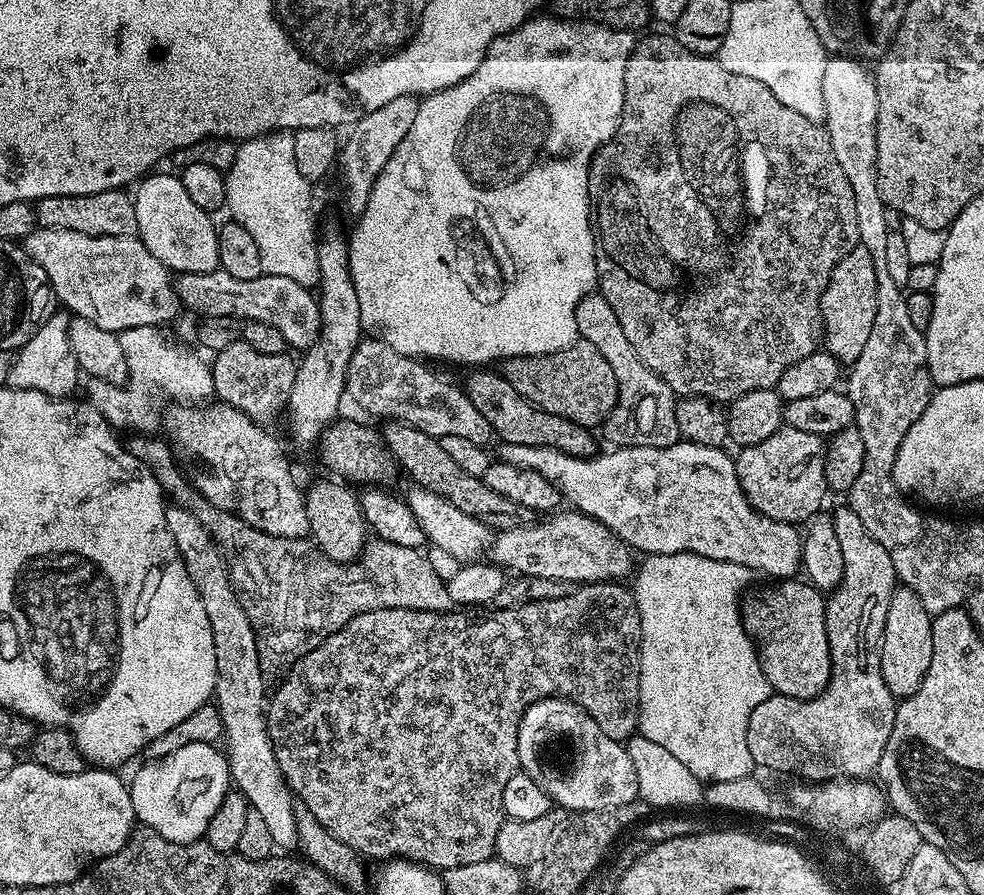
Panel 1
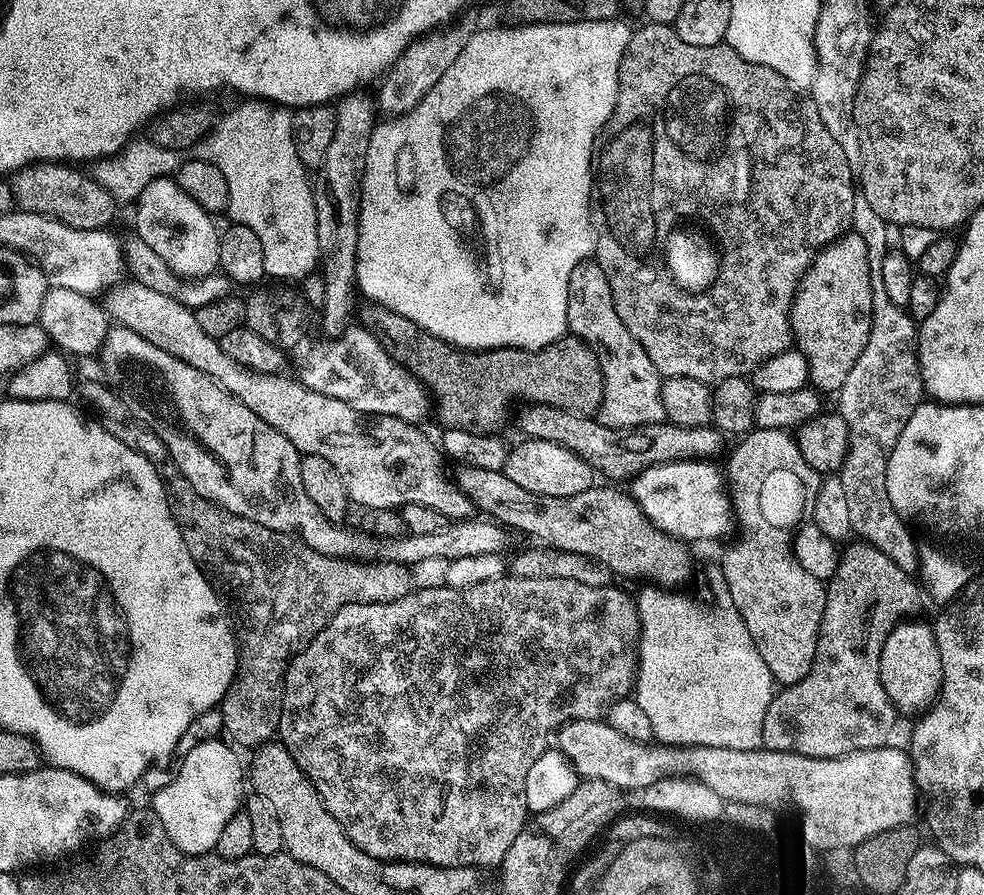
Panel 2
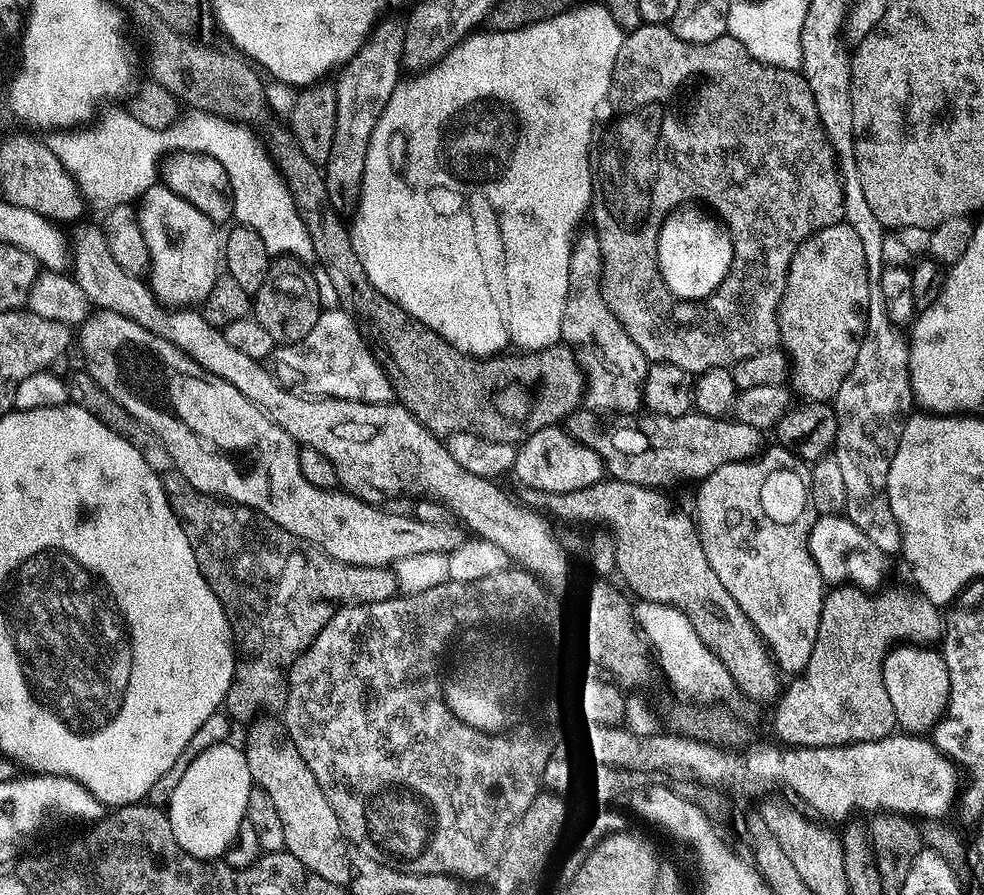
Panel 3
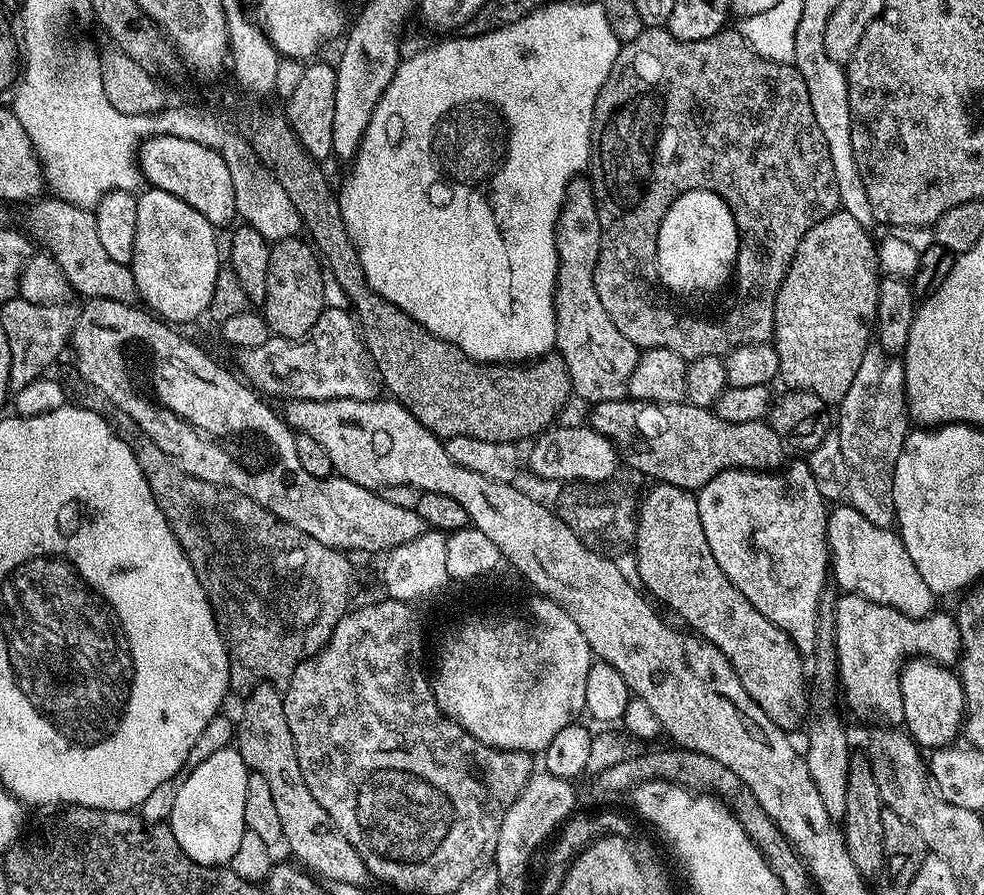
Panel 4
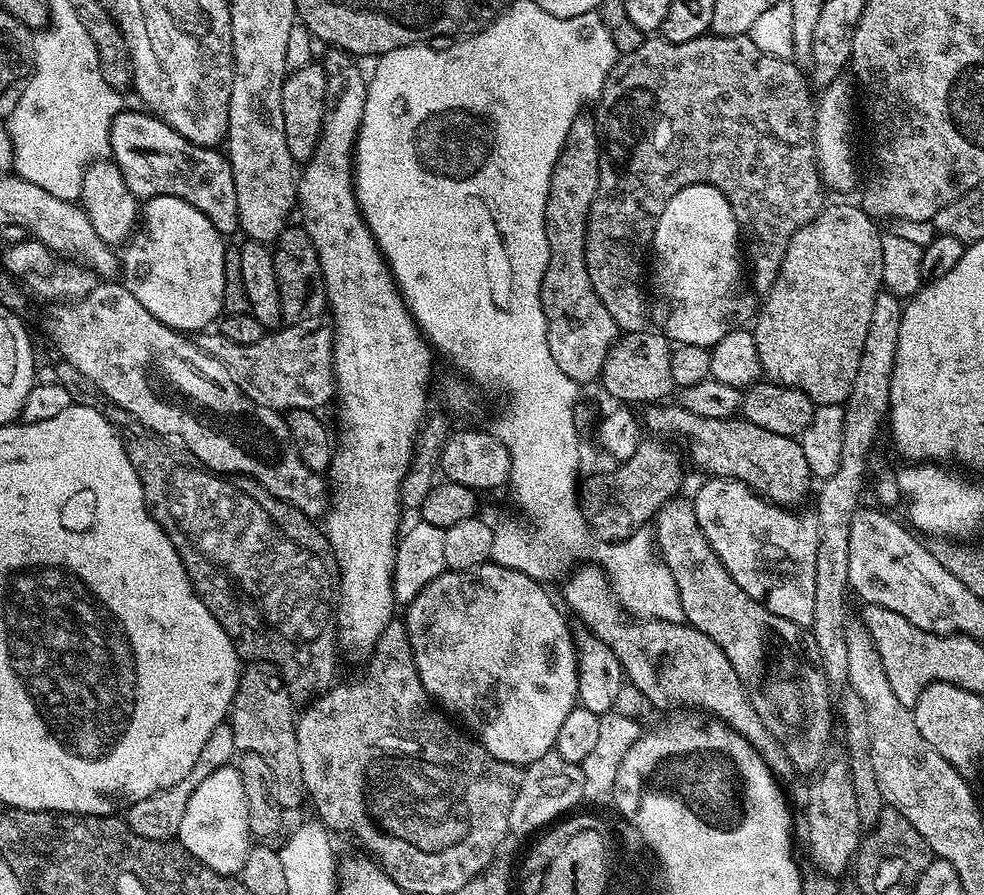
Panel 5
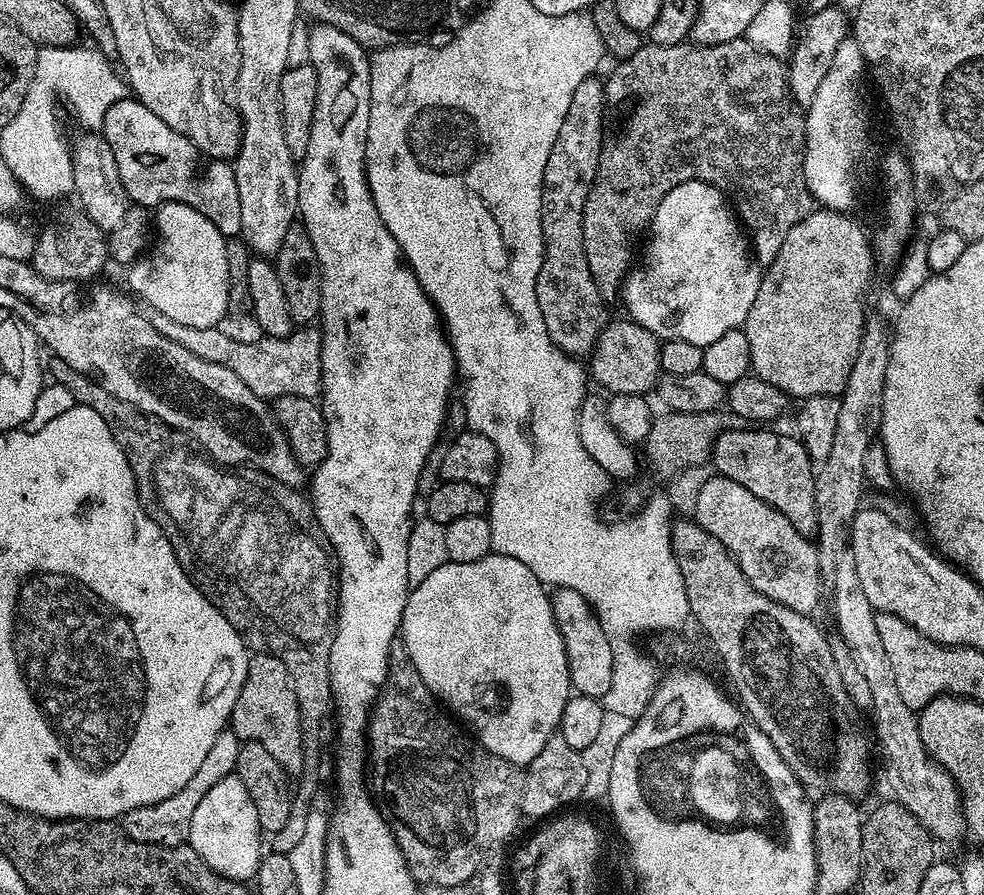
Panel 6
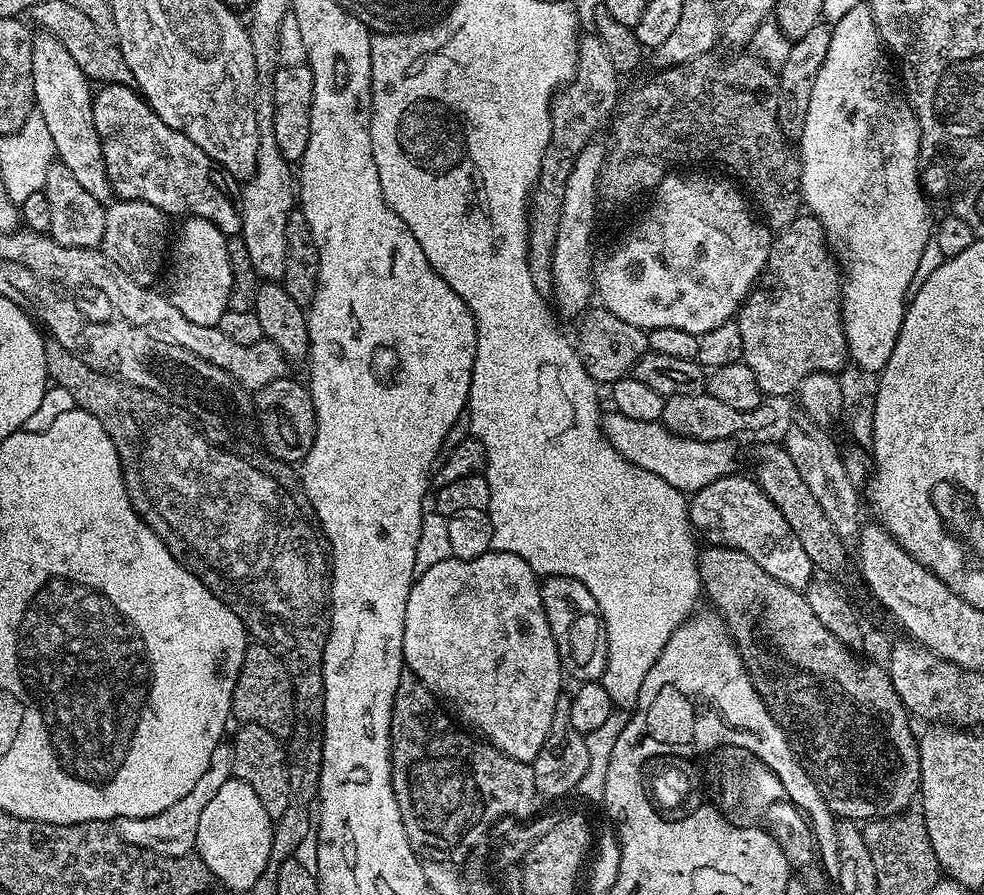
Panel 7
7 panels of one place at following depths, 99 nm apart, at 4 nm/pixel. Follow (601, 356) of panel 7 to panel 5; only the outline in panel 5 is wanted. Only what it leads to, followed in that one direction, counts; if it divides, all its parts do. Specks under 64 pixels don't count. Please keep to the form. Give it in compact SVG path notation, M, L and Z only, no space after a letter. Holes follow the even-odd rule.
M645 330L643 332L626 332L619 337L604 364L602 385L616 402L623 402L628 406L651 406L657 402L664 402L673 395L674 385L671 378L670 354L673 345L663 331Z

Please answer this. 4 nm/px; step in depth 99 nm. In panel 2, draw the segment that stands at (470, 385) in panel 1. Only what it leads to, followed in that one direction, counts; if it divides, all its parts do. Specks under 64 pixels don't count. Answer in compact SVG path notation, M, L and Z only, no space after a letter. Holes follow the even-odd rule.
M525 403L524 408L516 416L516 424L524 431L523 435L530 440L541 440L542 442L554 442L566 450L570 450L582 458L591 466L593 473L610 476L614 480L631 478L644 468L655 464L665 464L669 460L683 460L691 458L716 458L723 446L725 437L719 428L709 426L707 428L680 428L677 424L665 422L662 424L651 424L645 428L633 428L627 434L622 428L607 428L600 424L599 419L582 414L574 414L566 410L558 410L558 406L549 404Z

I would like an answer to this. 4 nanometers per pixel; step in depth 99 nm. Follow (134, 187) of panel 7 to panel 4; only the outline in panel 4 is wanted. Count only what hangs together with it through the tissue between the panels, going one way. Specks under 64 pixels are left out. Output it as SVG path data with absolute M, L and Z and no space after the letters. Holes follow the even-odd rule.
M156 134L143 145L138 163L141 177L151 187L166 190L166 194L174 194L174 198L182 198L186 206L194 206L213 228L223 230L232 219L237 219L234 178L230 178L230 166L226 166L216 149L181 136Z

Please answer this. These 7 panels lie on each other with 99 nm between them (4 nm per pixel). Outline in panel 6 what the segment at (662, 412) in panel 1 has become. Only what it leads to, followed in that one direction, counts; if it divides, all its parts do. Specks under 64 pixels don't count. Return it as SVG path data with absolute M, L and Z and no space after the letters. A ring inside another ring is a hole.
M589 78L574 90L570 110L546 162L542 190L545 254L536 283L538 310L542 310L546 330L557 348L573 358L584 358L591 353L606 323L606 302L590 278L590 266L586 266L582 242L584 207L596 177L603 141L604 85L599 79Z

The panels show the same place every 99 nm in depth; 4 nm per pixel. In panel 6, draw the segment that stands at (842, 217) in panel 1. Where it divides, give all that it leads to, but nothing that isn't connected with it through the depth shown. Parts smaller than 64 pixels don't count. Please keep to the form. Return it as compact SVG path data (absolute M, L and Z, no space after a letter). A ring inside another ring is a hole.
M741 38L730 42L718 42L718 46L689 46L687 43L675 44L674 46L658 46L651 42L641 43L640 49L630 58L619 61L617 68L609 74L608 80L603 81L604 85L604 141L598 158L598 170L592 183L590 194L586 198L584 207L584 221L582 222L582 242L584 243L584 257L586 266L590 266L590 278L594 286L598 286L600 296L605 302L612 302L612 299L621 295L624 287L624 279L627 278L630 269L633 267L632 247L640 235L649 231L652 219L661 202L674 190L674 186L682 186L682 182L701 180L712 184L719 192L726 194L738 217L741 225L746 229L750 237L750 247L759 263L767 266L774 262L778 250L782 250L782 241L790 226L798 226L806 214L814 211L812 191L804 177L804 129L805 113L801 105L792 99L788 89L788 70L785 61L774 58L762 50L758 50L749 40Z

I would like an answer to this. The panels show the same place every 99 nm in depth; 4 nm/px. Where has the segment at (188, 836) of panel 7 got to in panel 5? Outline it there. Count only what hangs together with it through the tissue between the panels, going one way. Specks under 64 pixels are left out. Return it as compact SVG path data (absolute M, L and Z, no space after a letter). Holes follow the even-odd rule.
M231 723L219 724L214 734L210 734L206 746L202 746L202 754L198 754L198 762L194 762L194 770L190 770L190 774L182 778L182 782L174 782L174 786L166 786L166 790L158 790L150 794L150 798L142 798L142 802L134 802L126 809L130 830L134 830L134 834L142 838L151 840L176 840L182 826L182 814L186 814L186 802L190 802L190 794L194 794L194 790L198 790L198 786L202 786L202 782L210 778L214 770L229 767L237 752Z

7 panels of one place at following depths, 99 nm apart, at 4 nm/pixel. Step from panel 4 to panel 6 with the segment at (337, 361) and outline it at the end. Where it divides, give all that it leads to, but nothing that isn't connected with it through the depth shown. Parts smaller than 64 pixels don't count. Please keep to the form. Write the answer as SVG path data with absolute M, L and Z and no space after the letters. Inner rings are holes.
M152 312L150 319L154 330L161 332L166 338L178 342L190 354L202 358L206 362L214 362L218 366L226 366L226 370L234 370L246 386L260 400L275 402L283 396L301 396L315 401L320 396L322 382L322 342L320 329L316 326L300 326L289 336L266 336L258 342L233 342L217 328L202 326L182 326L182 322L174 322L162 314Z

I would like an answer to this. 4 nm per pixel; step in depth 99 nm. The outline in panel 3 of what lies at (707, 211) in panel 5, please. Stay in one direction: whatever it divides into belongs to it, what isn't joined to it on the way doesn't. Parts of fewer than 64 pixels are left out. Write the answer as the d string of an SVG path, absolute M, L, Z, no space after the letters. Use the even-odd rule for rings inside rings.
M681 206L677 208L675 212L670 213L669 216L664 219L664 224L659 228L660 237L656 239L656 261L660 267L660 273L666 282L666 286L680 300L704 300L707 298L708 295L710 295L712 291L717 288L718 285L720 285L726 278L726 274L730 270L730 262L732 261L732 240L728 237L728 229L720 223L719 219L717 219L715 215L709 214L707 211L704 211L705 213L699 212L699 210L704 211L696 206Z

